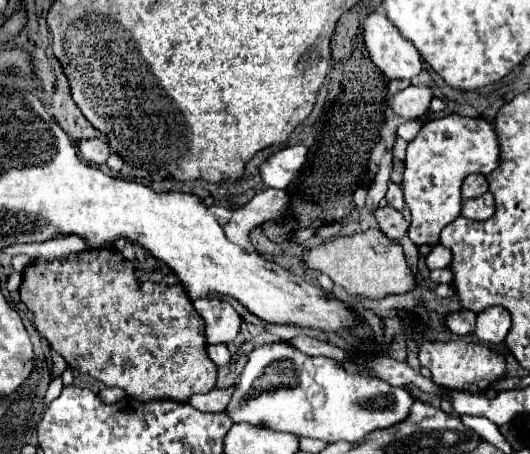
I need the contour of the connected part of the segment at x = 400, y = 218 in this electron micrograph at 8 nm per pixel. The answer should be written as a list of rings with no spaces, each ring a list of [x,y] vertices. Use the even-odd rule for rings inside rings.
[[[382,207],[374,213],[378,225],[380,225],[380,231],[392,239],[392,241],[398,241],[406,231],[408,231],[408,221],[404,219],[404,215],[392,207]]]

